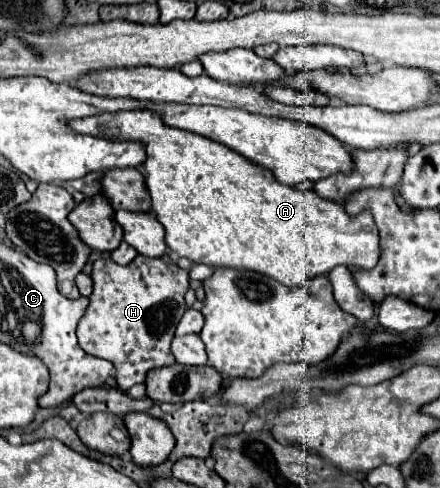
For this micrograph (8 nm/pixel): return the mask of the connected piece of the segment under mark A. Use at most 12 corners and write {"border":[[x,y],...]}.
{"border":[[151,110],[145,144],[169,250],[301,286],[371,270],[379,230]]}

